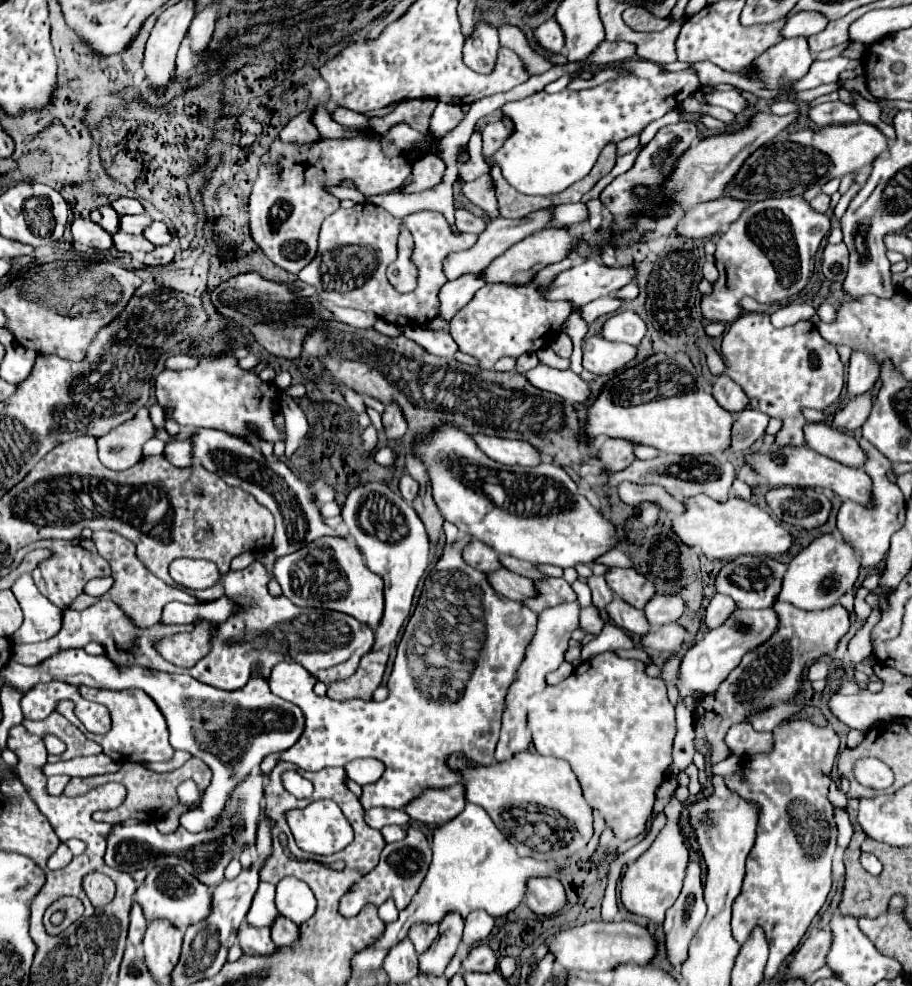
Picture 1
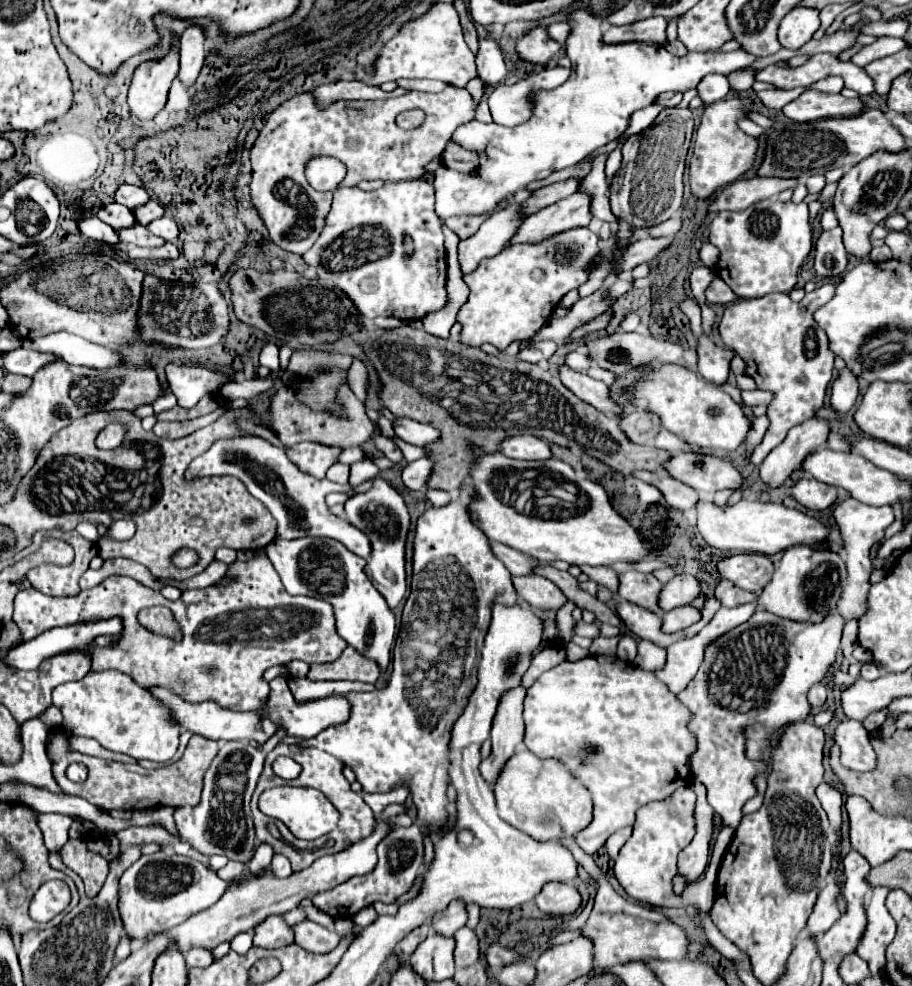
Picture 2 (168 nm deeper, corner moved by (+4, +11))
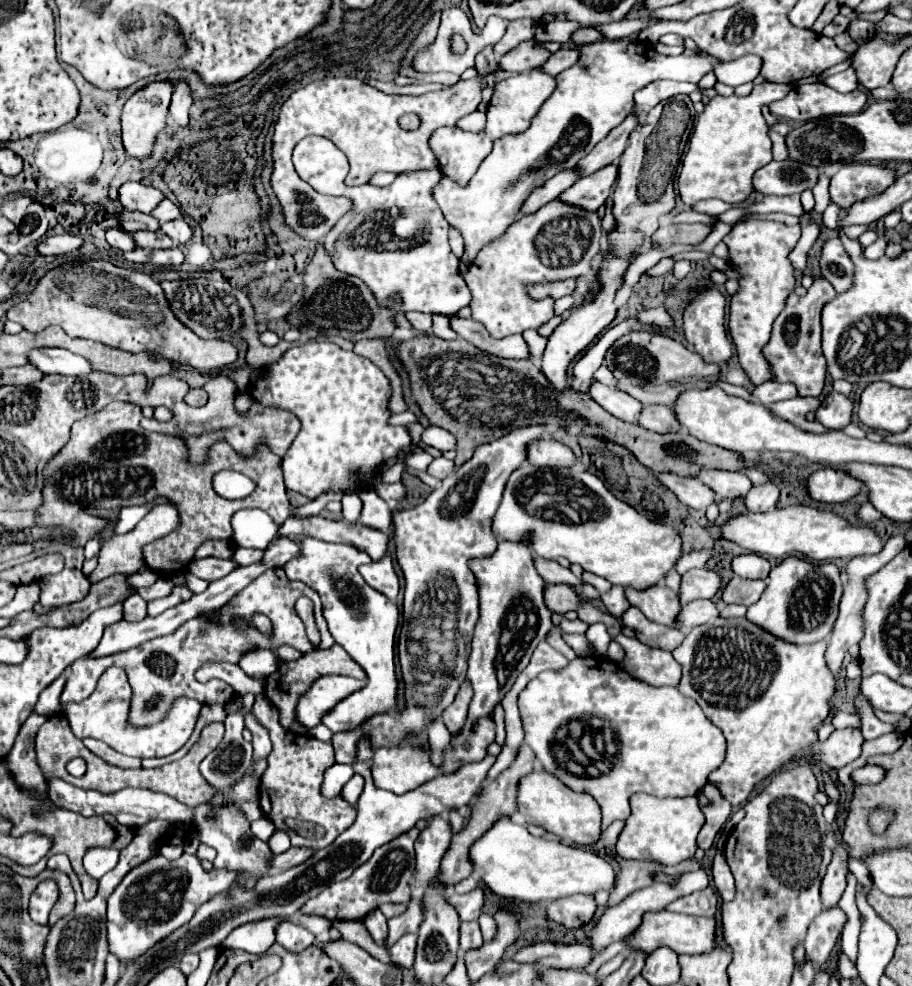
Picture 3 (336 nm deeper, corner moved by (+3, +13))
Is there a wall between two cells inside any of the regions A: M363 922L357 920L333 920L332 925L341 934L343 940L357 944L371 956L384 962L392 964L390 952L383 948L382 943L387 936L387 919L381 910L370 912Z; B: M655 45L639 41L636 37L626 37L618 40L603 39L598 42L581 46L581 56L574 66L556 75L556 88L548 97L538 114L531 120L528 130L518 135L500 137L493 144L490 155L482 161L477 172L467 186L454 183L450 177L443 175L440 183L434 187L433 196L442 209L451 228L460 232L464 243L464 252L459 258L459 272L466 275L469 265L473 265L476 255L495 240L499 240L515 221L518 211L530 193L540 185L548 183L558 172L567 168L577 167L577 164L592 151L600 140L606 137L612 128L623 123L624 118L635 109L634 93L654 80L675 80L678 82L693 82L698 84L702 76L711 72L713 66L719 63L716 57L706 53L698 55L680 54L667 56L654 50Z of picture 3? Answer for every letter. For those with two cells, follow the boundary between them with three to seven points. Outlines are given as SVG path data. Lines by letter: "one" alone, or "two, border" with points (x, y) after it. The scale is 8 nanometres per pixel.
A: two, border (363, 922), (370, 936), (381, 946)
B: one

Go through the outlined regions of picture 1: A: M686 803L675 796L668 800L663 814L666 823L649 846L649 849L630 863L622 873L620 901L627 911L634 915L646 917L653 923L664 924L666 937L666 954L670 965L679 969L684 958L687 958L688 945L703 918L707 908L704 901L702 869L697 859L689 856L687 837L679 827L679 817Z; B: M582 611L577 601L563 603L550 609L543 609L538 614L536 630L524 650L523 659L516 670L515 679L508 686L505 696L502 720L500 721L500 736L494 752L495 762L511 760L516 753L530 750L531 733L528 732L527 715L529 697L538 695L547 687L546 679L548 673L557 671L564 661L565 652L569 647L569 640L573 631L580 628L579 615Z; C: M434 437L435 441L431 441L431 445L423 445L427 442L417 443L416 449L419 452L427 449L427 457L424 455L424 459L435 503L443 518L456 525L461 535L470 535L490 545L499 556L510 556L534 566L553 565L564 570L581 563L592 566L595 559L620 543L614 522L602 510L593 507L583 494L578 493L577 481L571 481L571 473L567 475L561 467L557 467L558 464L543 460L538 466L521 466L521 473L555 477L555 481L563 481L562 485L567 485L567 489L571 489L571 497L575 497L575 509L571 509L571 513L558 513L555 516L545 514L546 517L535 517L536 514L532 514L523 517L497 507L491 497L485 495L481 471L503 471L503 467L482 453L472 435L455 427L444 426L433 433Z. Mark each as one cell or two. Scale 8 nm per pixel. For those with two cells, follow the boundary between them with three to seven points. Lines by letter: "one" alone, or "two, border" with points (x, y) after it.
A: two, border (691, 857), (687, 862), (679, 893), (665, 912), (663, 917), (664, 923)
B: one
C: one

